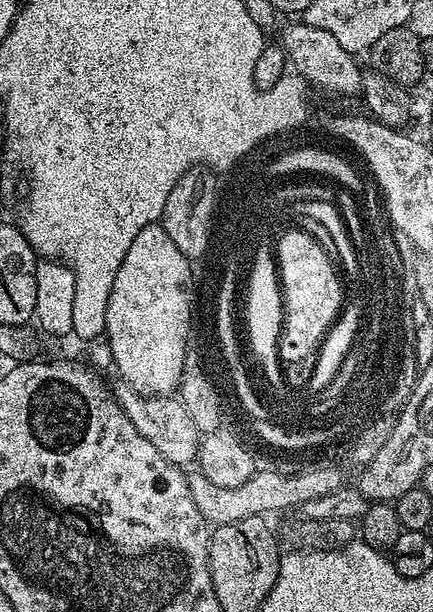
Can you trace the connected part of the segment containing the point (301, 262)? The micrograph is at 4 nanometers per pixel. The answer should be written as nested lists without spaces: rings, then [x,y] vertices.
[[[297,231],[284,232],[284,234],[281,237],[281,241],[279,245],[276,246],[277,255],[275,258],[279,266],[279,285],[280,285],[280,288],[283,290],[283,304],[284,304],[284,320],[283,320],[283,325],[281,327],[280,344],[279,344],[281,362],[305,358],[307,354],[311,352],[317,352],[317,350],[321,346],[321,342],[327,336],[329,329],[332,328],[338,316],[341,314],[342,281],[341,281],[341,278],[338,276],[337,266],[336,265],[335,267],[332,266],[333,258],[331,256],[329,256],[330,258],[328,258],[327,255],[324,254],[323,247],[325,246],[321,244],[321,242],[317,240],[317,238],[313,236],[311,232],[297,232]]]

